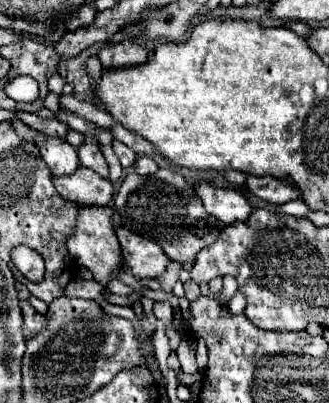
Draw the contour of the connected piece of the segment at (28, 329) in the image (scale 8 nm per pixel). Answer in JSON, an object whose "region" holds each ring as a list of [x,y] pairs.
{"region":[[[21,302],[21,310],[25,314],[25,338],[31,338],[31,334],[37,334],[41,326],[45,326],[45,316],[35,312],[35,308],[29,302]]]}

